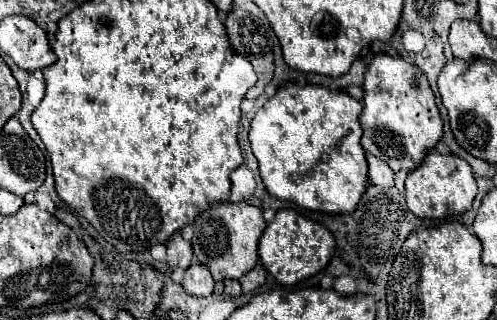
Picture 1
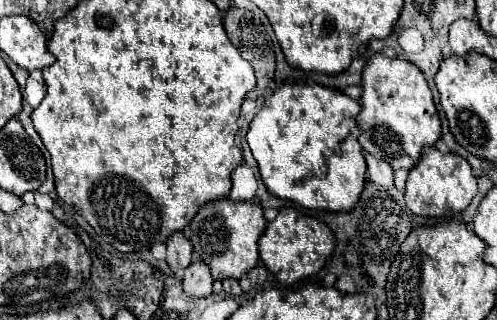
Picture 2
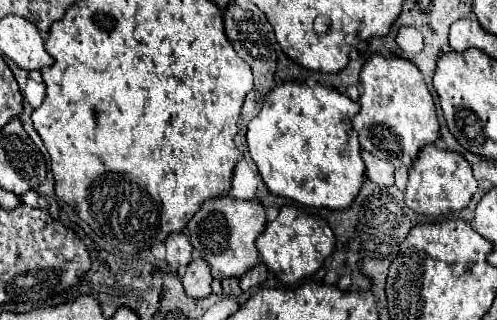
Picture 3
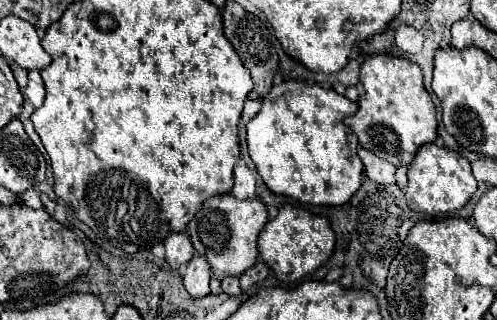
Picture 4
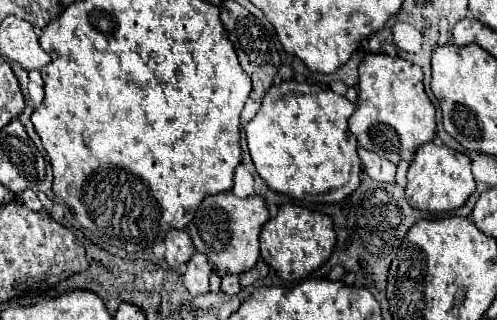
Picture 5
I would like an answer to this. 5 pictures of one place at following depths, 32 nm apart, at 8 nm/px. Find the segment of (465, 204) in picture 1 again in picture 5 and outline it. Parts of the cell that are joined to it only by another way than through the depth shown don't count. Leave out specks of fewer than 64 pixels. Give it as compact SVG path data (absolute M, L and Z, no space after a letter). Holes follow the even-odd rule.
M428 142L416 150L414 160L408 168L406 184L406 196L412 208L426 212L450 212L460 208L474 190L476 182L472 176L472 162L466 154L444 144L438 146L434 142Z

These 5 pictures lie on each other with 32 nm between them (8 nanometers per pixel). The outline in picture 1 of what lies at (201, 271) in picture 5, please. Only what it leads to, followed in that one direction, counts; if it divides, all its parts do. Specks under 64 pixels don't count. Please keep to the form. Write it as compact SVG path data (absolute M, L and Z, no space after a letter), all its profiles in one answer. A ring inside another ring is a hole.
M194 262L184 272L182 286L190 296L210 296L212 288L214 288L214 280L212 280L212 274L208 272L208 268L204 264Z

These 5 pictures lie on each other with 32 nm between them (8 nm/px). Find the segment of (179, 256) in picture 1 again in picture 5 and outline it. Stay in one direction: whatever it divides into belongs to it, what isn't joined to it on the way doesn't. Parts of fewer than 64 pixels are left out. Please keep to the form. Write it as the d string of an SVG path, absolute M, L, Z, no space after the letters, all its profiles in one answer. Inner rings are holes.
M174 228L164 238L164 244L166 244L166 262L174 270L178 270L182 264L186 264L194 254L194 244L192 244L186 230L176 230Z

